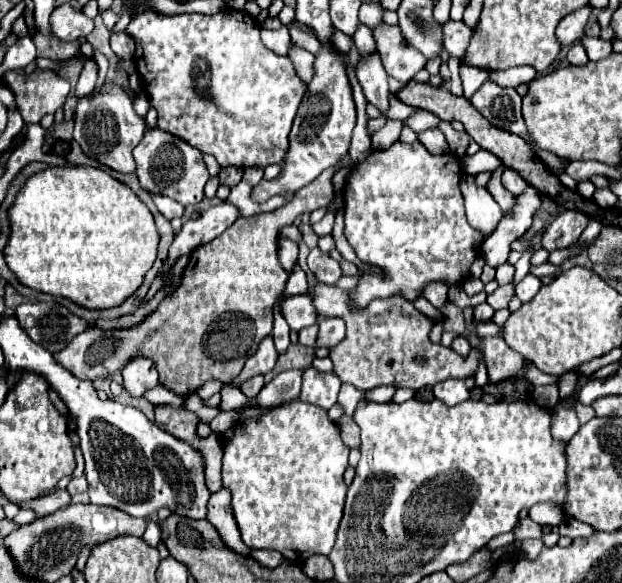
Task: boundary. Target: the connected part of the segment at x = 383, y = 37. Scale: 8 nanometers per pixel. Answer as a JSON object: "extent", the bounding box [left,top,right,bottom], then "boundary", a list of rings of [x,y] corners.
{"extent":[373,23,427,81],"boundary":[[[385,23],[377,25],[373,29],[373,39],[377,43],[379,55],[383,57],[383,65],[389,77],[399,81],[411,81],[411,77],[425,67],[427,59],[415,47],[409,47],[405,43],[401,29],[397,25],[385,25]]]}

